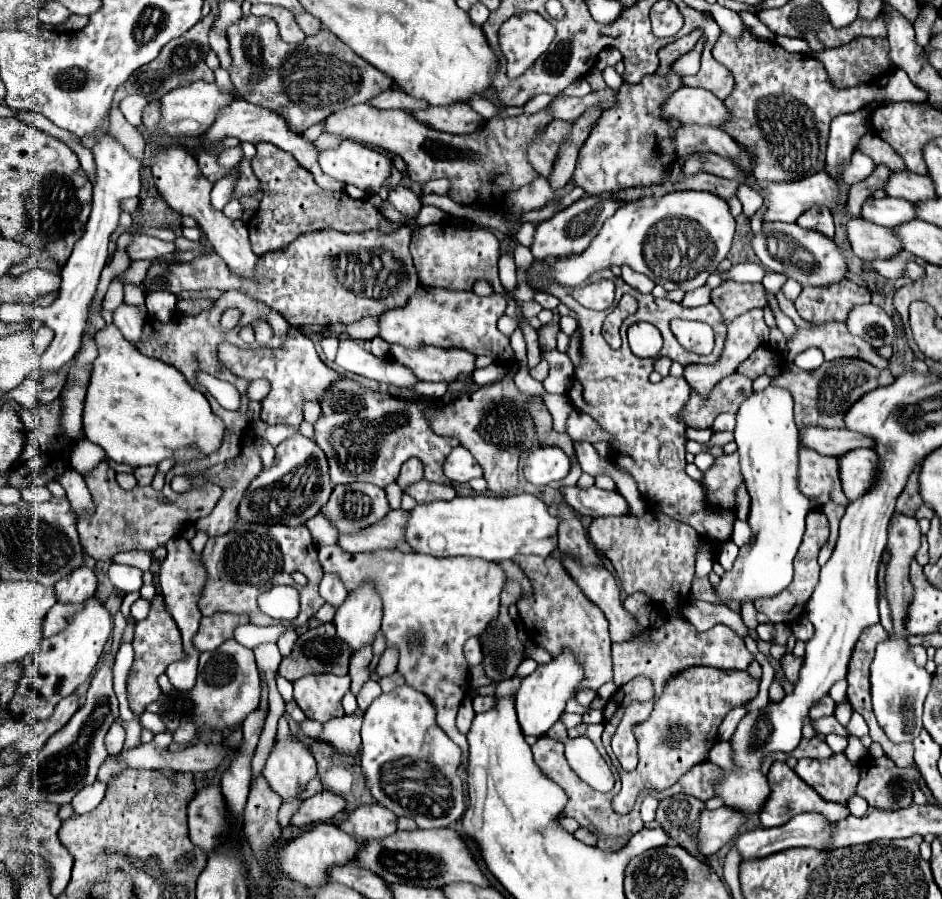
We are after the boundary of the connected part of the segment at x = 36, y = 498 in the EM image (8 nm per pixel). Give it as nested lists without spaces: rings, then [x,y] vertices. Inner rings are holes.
[[[21,488],[21,496],[25,502],[47,502],[53,498],[53,494],[47,488]]]

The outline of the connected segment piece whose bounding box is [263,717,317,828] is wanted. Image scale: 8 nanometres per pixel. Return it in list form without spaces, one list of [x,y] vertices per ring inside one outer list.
[[[282,717],[278,724],[277,744],[275,744],[275,750],[267,758],[263,776],[265,776],[267,784],[271,786],[271,790],[275,790],[277,794],[291,794],[291,798],[289,796],[283,798],[283,804],[281,804],[281,810],[279,810],[279,822],[281,822],[281,826],[289,828],[291,826],[291,816],[303,804],[301,794],[305,792],[307,784],[317,776],[317,766],[315,766],[315,760],[313,760],[313,754],[309,752],[309,748],[299,738],[291,736],[291,730],[289,730],[285,717]]]

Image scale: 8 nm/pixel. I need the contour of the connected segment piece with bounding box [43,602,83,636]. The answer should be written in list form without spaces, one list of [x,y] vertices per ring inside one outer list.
[[[57,602],[57,604],[49,610],[49,614],[47,614],[47,618],[45,618],[43,634],[45,634],[45,636],[53,636],[53,634],[59,634],[59,630],[63,632],[63,628],[67,628],[69,620],[71,620],[77,612],[81,612],[81,610],[83,610],[81,604],[63,606],[63,604]]]

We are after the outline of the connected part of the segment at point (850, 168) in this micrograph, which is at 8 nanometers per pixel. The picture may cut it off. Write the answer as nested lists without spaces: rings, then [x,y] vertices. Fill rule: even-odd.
[[[859,150],[853,154],[853,158],[843,168],[839,168],[843,182],[847,182],[847,184],[857,184],[857,182],[869,178],[873,170],[875,170],[875,162]]]

